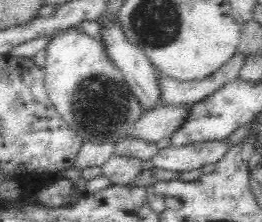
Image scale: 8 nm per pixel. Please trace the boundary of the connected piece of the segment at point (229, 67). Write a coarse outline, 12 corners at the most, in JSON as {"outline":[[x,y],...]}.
{"outline":[[246,57],[200,80],[159,75],[161,107],[203,101],[239,78]]}

